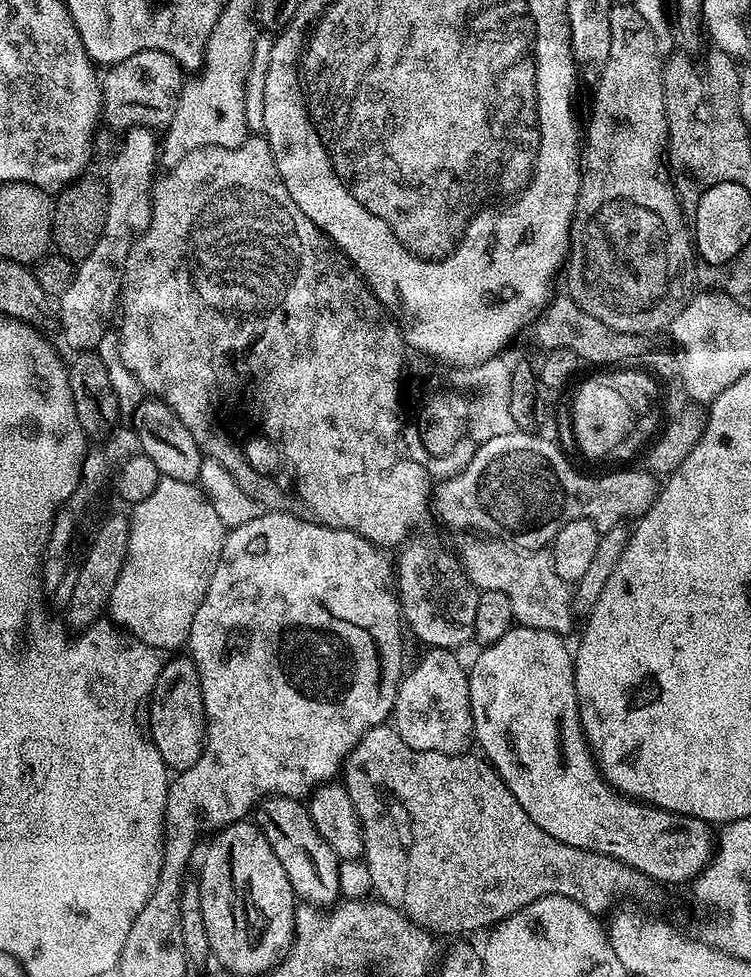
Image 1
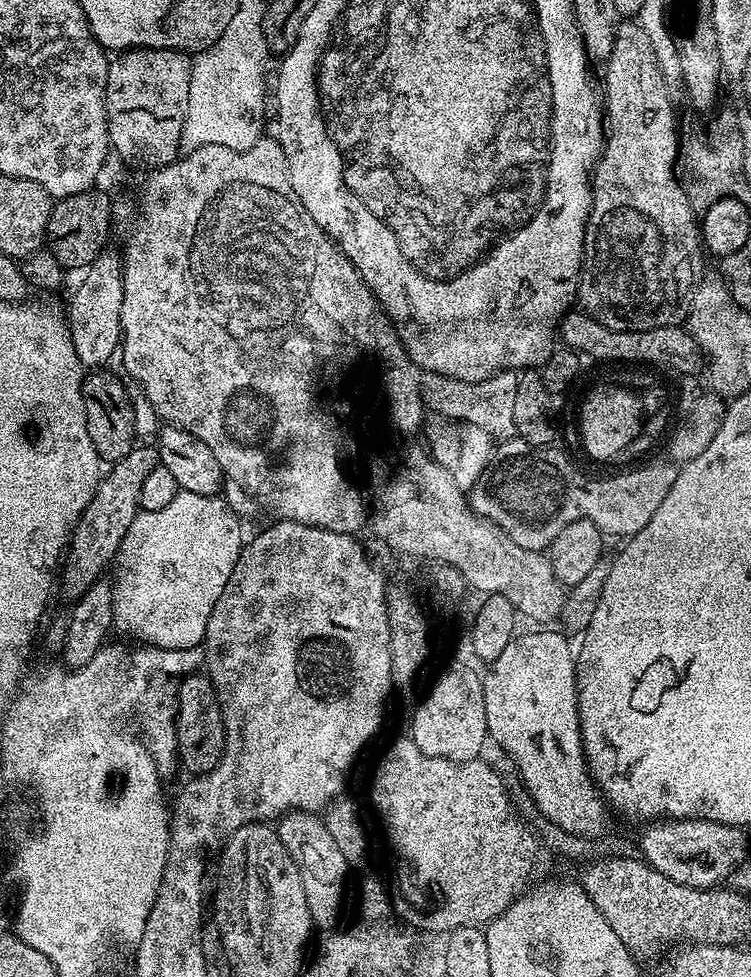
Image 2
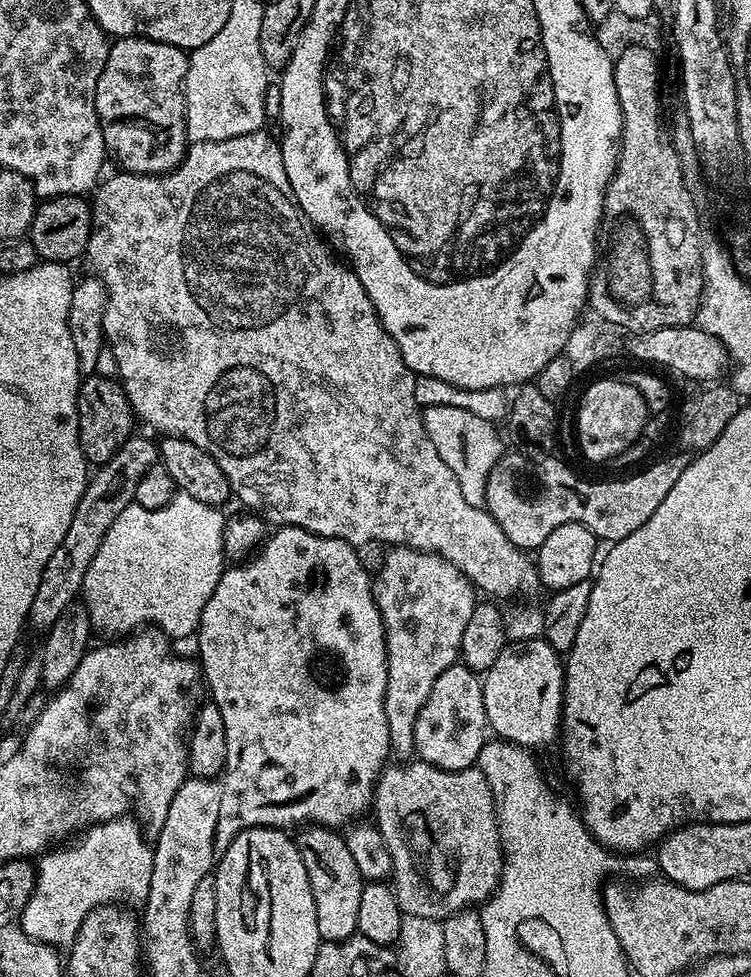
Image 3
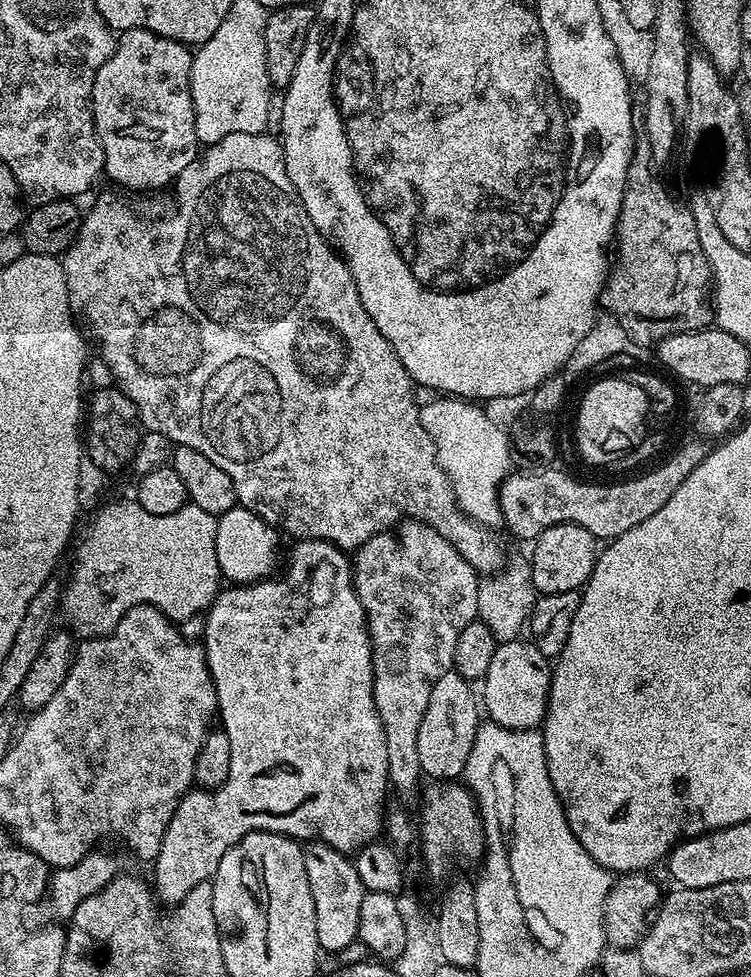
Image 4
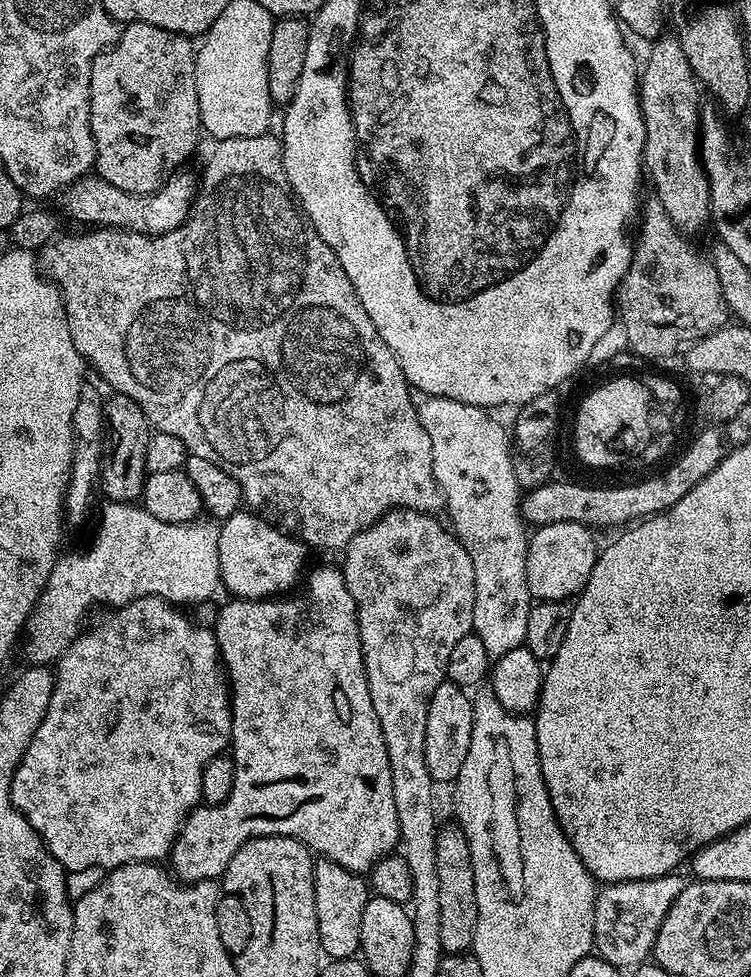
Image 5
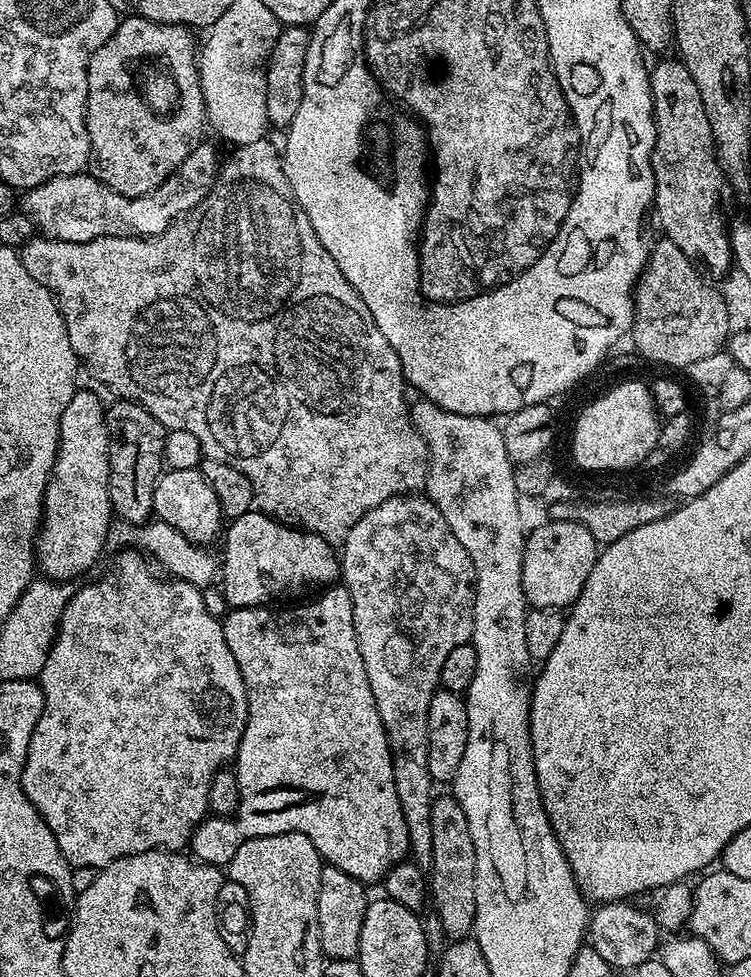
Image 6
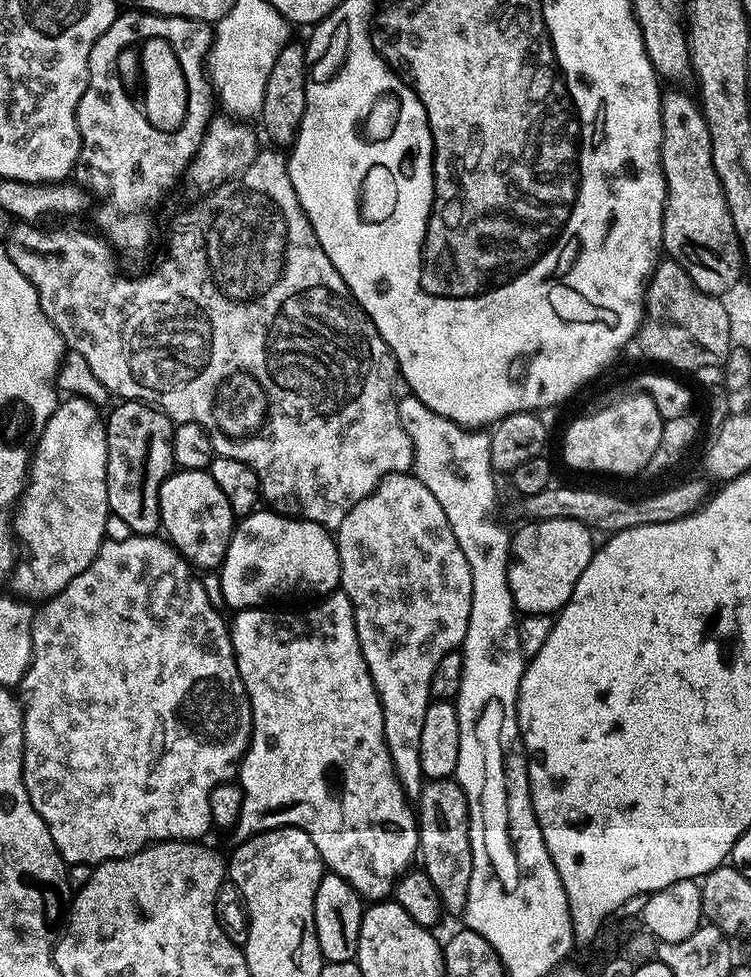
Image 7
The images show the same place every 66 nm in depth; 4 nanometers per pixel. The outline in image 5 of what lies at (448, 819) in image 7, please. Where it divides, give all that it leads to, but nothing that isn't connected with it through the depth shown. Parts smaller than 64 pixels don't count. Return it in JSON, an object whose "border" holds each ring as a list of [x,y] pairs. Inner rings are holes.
{"border":[[[459,825],[441,827],[436,834],[438,902],[441,903],[441,941],[445,953],[460,954],[473,942],[477,928],[477,895],[474,892],[473,860],[469,842]]]}

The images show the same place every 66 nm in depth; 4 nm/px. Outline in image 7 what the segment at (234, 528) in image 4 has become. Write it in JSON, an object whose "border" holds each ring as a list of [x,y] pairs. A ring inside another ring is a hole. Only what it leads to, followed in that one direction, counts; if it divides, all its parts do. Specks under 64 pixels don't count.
{"border":[[[257,510],[237,523],[218,575],[220,592],[232,610],[259,605],[260,599],[270,595],[275,588],[280,592],[301,588],[304,592],[331,594],[340,588],[336,537],[313,520],[281,516],[271,510]]]}

